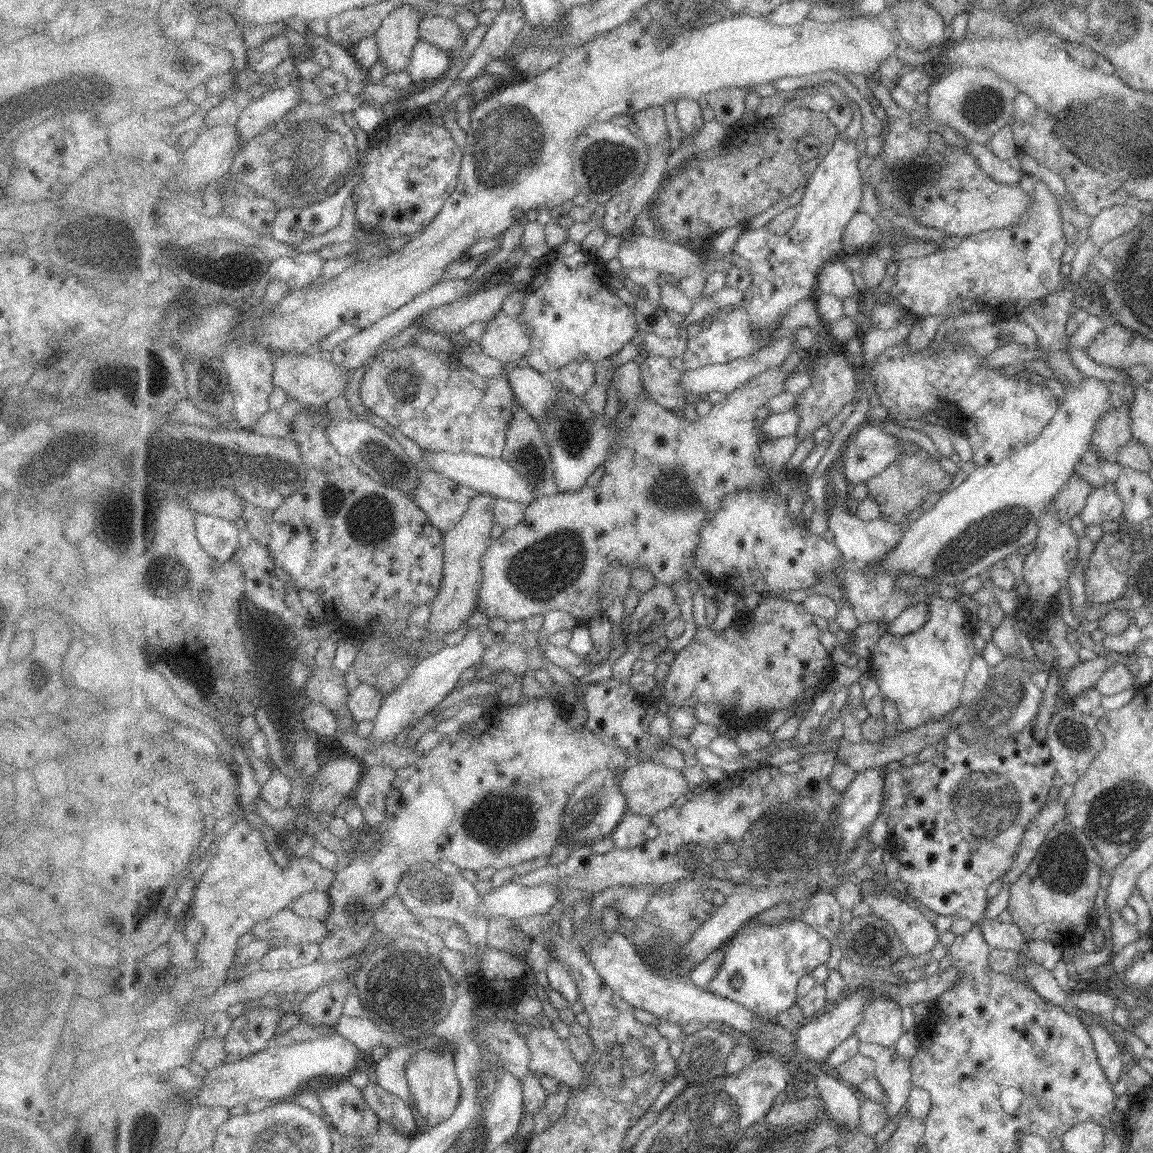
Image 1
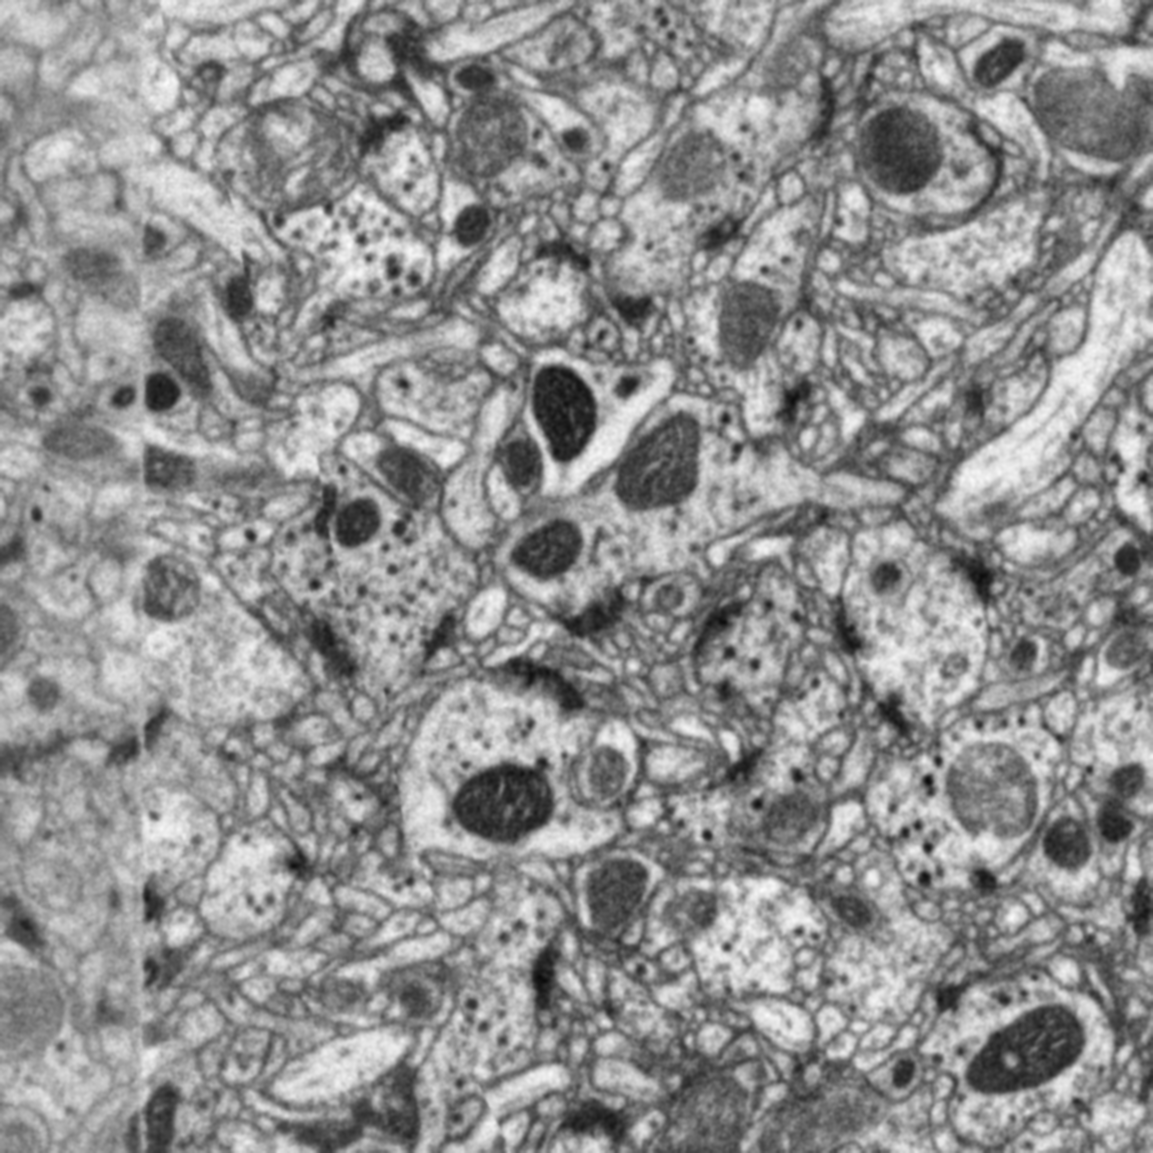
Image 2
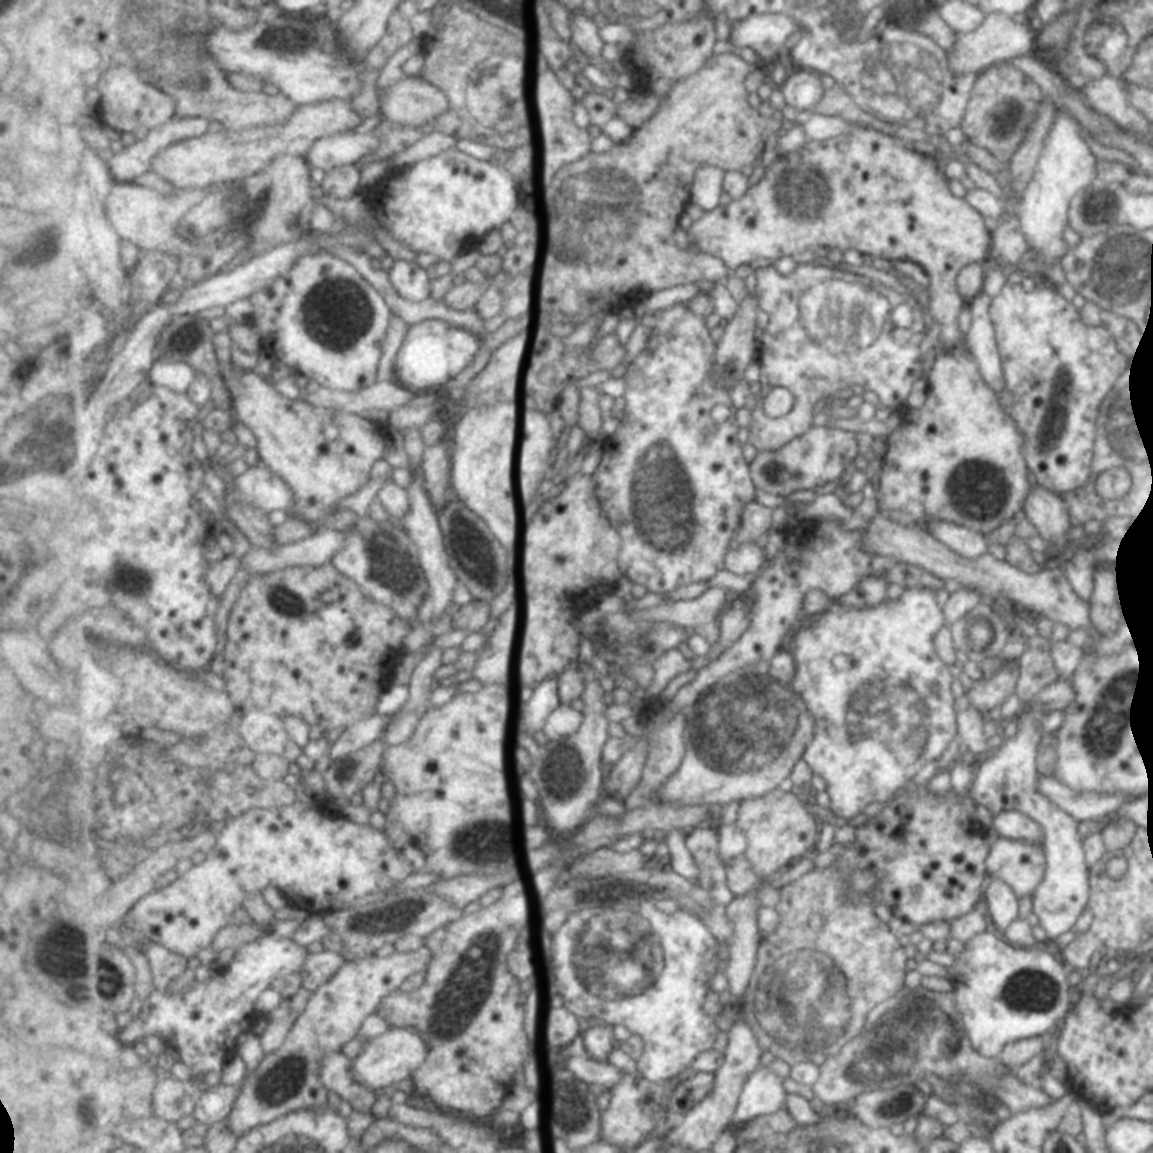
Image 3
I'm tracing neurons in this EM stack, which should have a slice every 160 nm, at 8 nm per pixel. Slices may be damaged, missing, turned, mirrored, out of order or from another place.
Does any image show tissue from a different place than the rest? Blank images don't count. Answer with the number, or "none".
none

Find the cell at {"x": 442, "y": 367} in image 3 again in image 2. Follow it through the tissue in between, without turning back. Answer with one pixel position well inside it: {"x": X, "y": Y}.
{"x": 551, "y": 297}

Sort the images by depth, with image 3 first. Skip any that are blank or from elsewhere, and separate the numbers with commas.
3, 2, 1

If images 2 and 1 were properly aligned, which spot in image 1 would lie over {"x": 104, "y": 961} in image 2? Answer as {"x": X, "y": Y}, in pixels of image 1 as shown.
{"x": 91, "y": 948}

